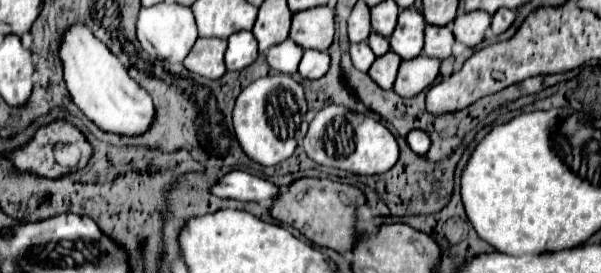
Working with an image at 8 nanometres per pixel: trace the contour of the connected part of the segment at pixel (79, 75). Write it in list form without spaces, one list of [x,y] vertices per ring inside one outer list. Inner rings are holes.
[[[84,23],[68,27],[60,41],[60,61],[64,65],[64,83],[76,107],[102,131],[138,137],[152,129],[156,109],[150,93],[140,87],[120,63],[120,59],[92,33]]]

